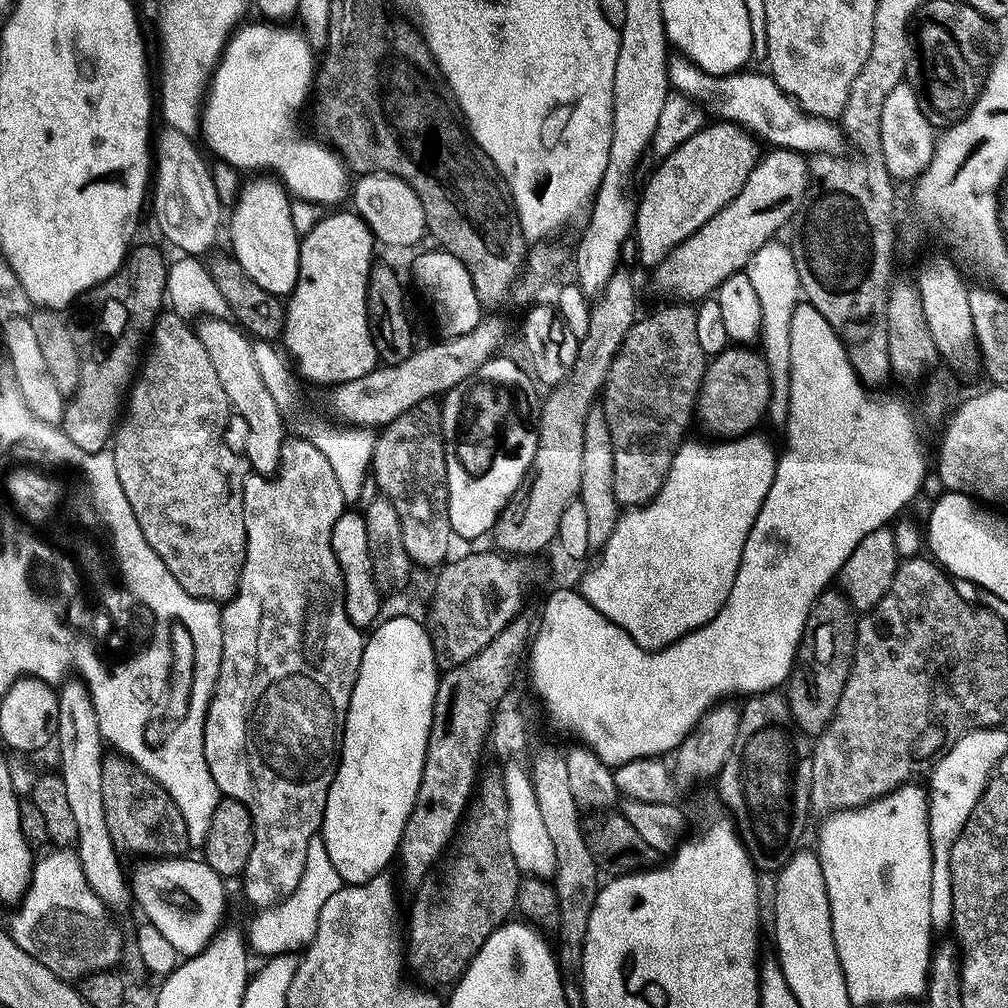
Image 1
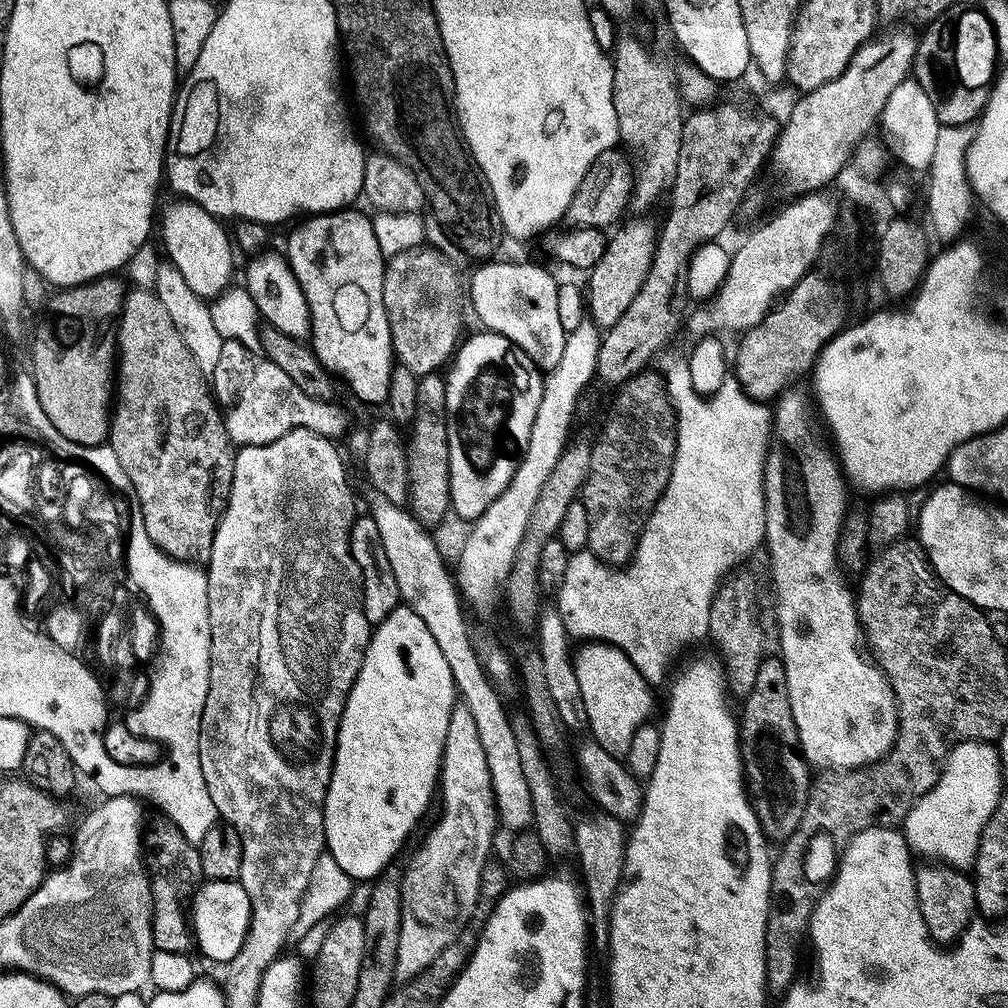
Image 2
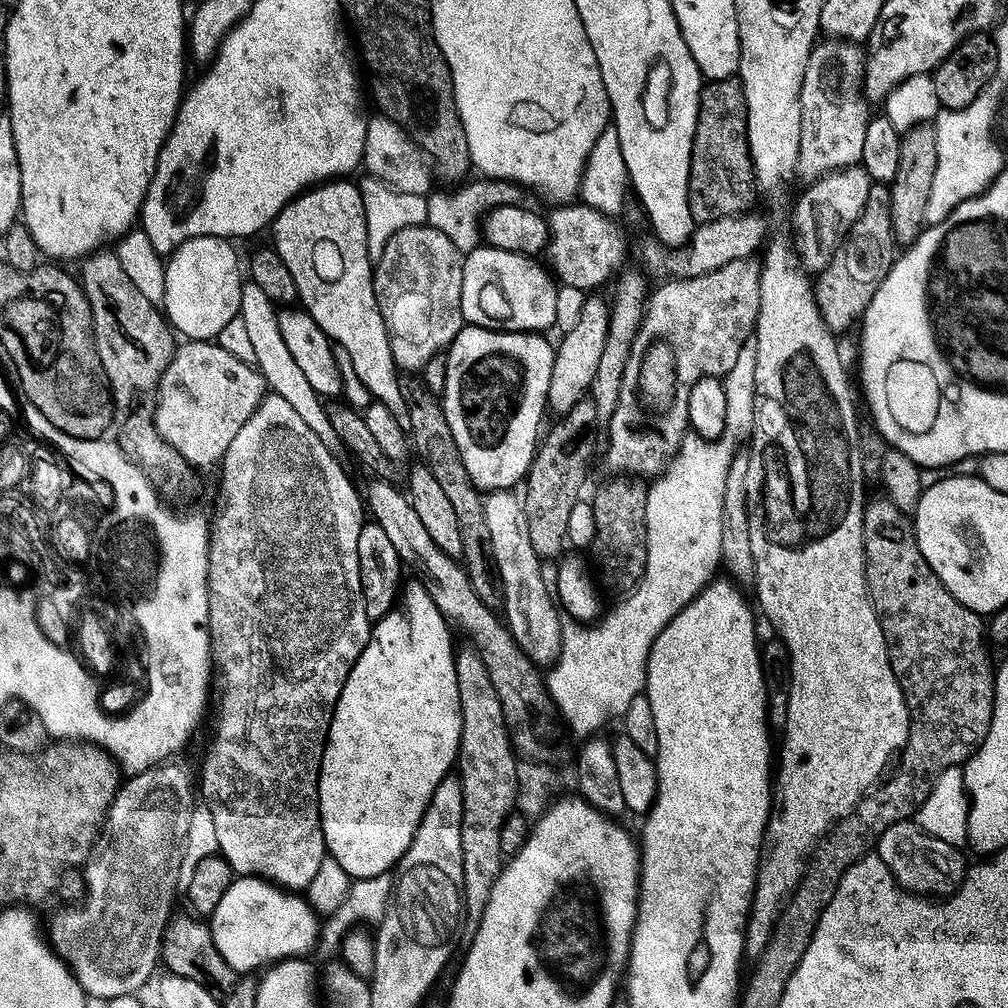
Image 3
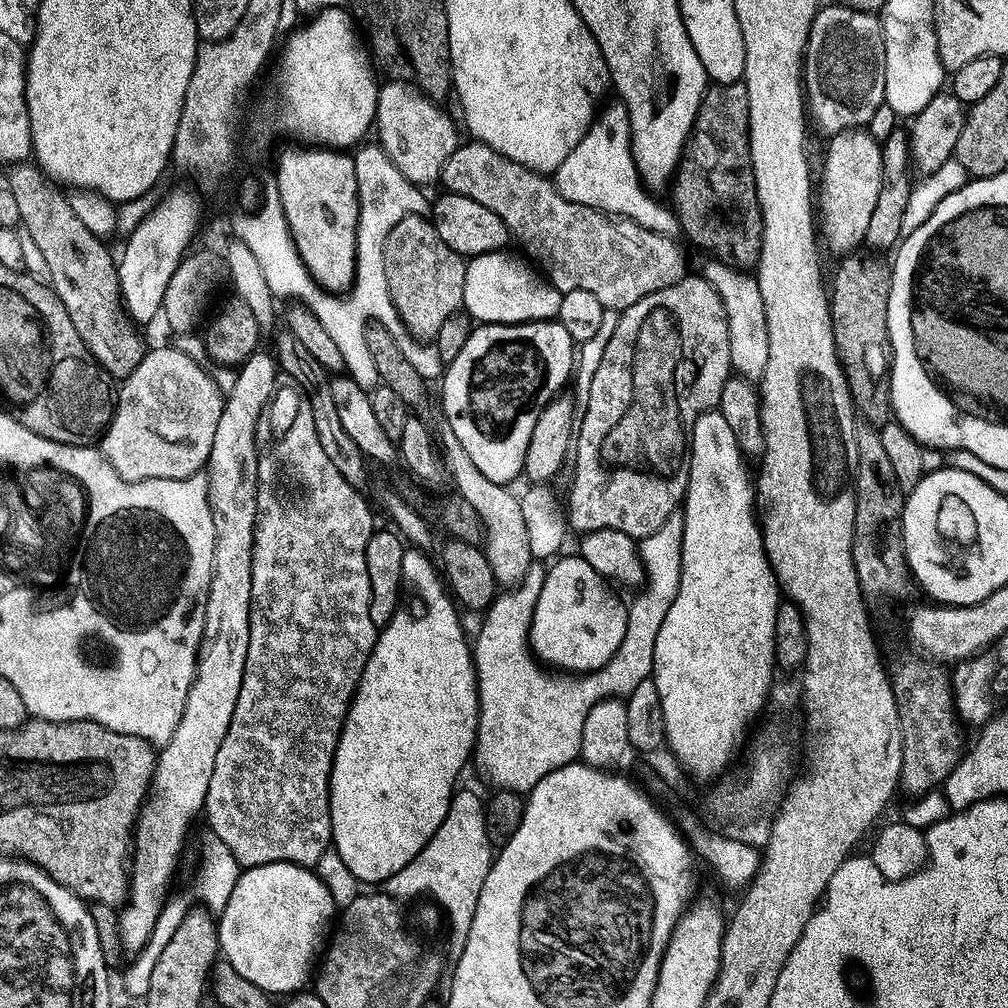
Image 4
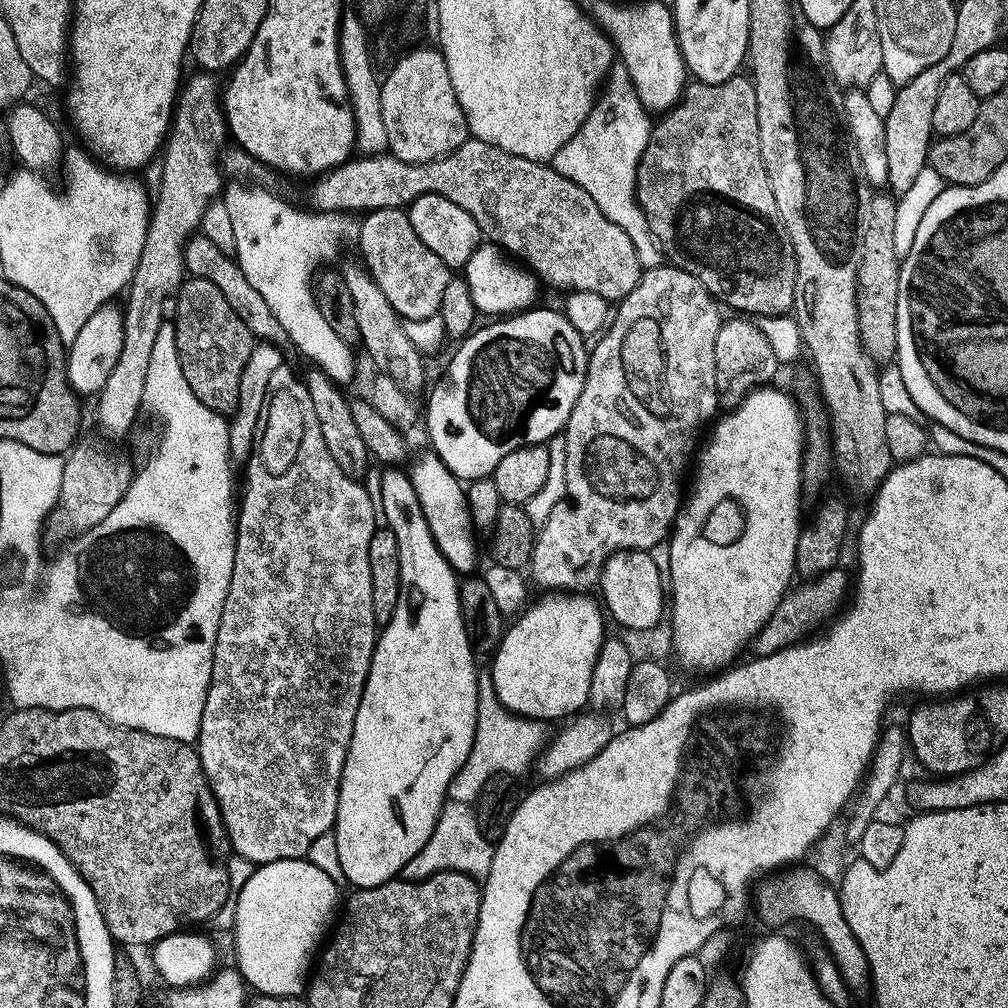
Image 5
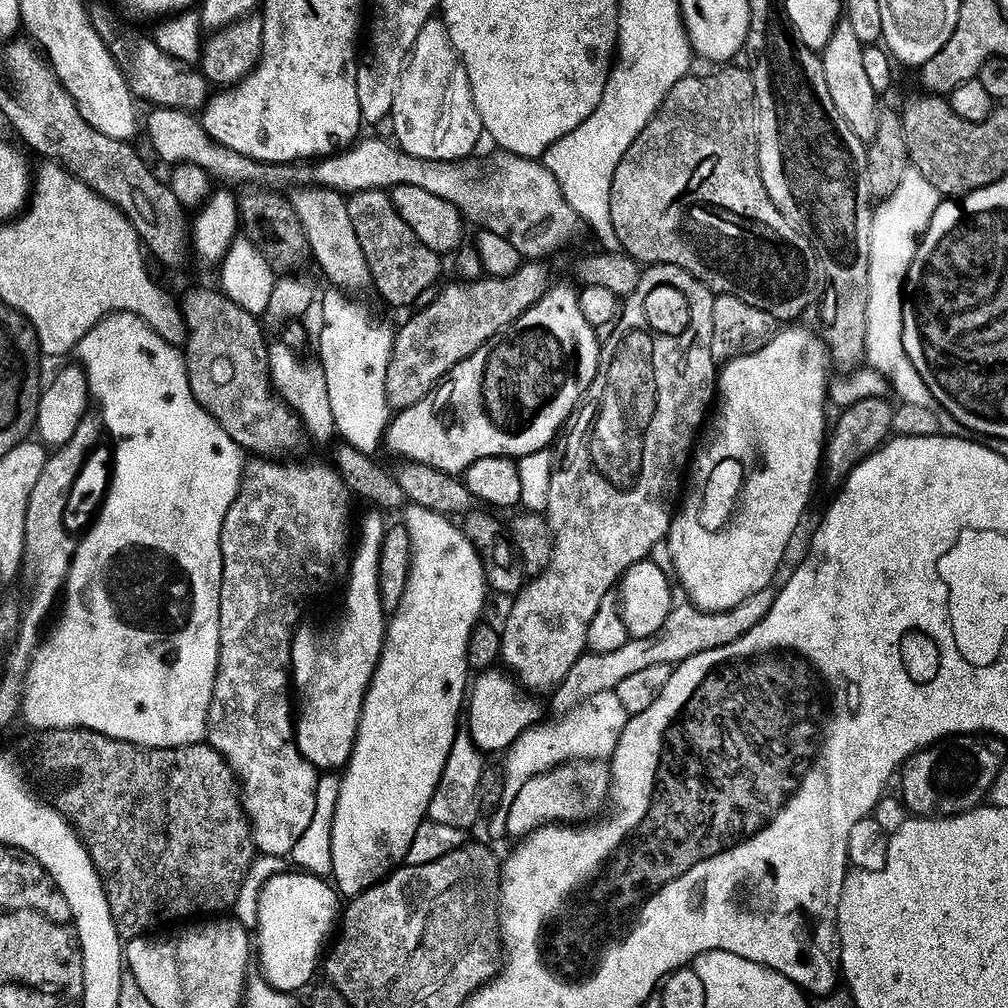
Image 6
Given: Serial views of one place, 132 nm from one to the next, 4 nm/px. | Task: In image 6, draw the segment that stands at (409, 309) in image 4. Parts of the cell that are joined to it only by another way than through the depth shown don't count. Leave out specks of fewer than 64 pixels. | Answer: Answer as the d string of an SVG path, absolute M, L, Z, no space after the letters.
M371 188L361 192L353 192L347 197L350 223L354 225L354 234L358 234L358 246L362 246L362 254L368 263L372 275L371 287L388 304L415 305L420 295L440 276L441 257L428 246L424 246L415 236L414 230L402 220L392 205L389 193L382 188Z

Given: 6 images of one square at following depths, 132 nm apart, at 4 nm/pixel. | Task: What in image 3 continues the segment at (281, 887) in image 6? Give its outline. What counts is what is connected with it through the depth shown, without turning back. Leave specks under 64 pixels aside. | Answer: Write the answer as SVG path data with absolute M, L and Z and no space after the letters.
M241 876L233 879L210 915L210 927L214 946L226 958L237 974L252 974L255 968L263 969L289 958L304 958L308 951L317 947L322 927L321 917L314 911L303 895L293 894L259 876Z

